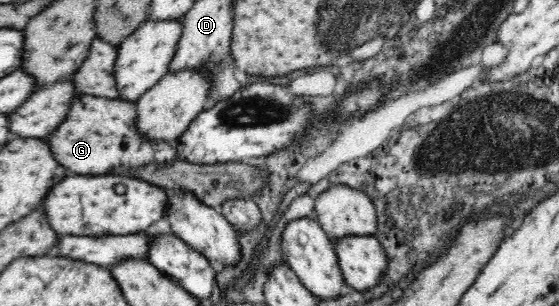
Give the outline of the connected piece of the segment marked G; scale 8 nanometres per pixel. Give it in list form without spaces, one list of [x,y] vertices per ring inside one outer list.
[[[77,96],[71,102],[67,120],[63,120],[63,124],[59,124],[59,128],[49,136],[51,152],[55,152],[55,160],[59,160],[59,164],[75,174],[107,174],[111,168],[115,174],[119,174],[127,172],[127,168],[137,168],[147,162],[168,165],[181,160],[177,157],[177,144],[156,140],[149,142],[145,138],[139,138],[135,132],[135,118],[135,102]]]

